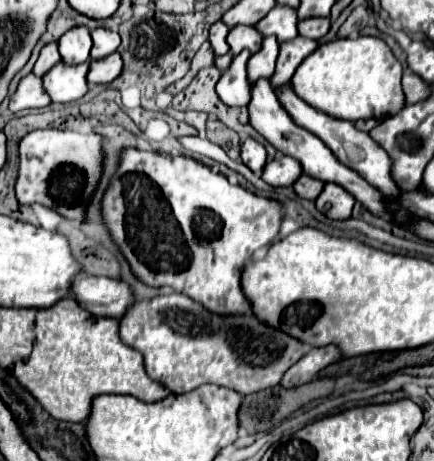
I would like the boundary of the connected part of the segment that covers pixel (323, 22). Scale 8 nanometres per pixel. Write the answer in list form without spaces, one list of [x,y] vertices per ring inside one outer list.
[[[305,18],[299,20],[299,34],[305,38],[319,40],[329,32],[329,18]]]

